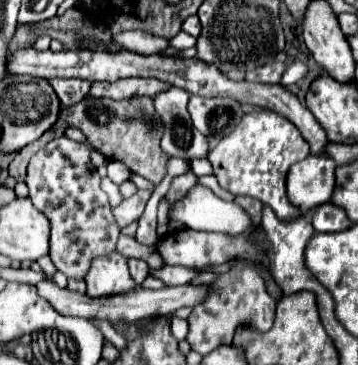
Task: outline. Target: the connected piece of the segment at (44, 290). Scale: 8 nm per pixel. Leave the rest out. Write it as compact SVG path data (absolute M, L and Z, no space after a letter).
M51 279L39 281L37 285L37 293L39 297L43 297L45 301L49 301L49 305L59 311L61 315L69 315L69 317L83 317L83 319L101 319L101 321L109 321L109 323L117 323L117 321L141 321L141 319L155 319L155 317L163 317L163 315L171 315L175 313L179 307L185 305L197 305L205 293L207 293L207 285L195 287L195 285L183 285L183 287L165 287L159 291L151 291L151 289L143 289L137 287L133 291L127 291L123 295L107 295L107 297L89 297L85 293L73 293L69 289L61 289L57 287Z

